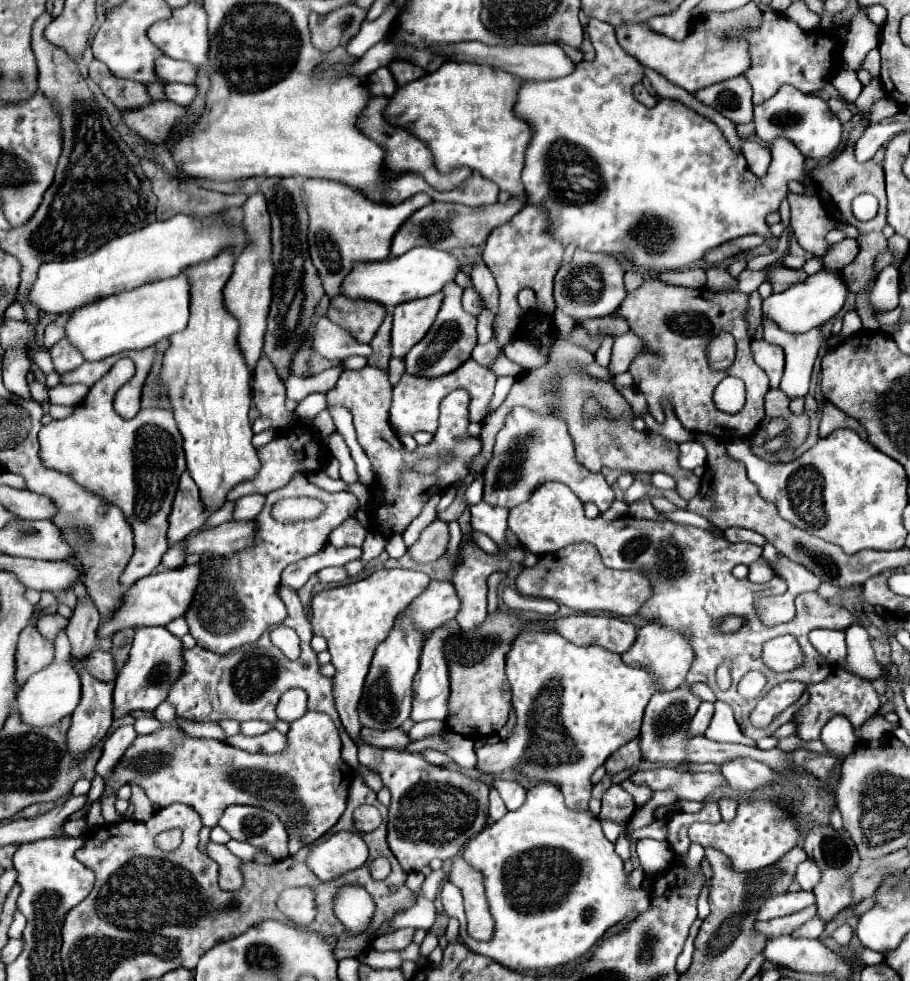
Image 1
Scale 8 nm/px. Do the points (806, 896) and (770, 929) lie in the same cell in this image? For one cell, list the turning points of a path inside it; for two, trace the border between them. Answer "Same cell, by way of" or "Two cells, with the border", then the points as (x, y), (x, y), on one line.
Two cells, with the border (757, 922), (793, 915), (795, 912), (802, 911), (802, 909), (815, 904)

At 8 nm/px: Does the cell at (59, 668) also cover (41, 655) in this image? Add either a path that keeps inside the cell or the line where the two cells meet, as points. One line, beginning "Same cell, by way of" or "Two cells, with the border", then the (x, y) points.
Two cells, with the border (19, 686), (22, 686), (34, 673), (37, 673), (38, 671), (45, 669), (50, 663), (52, 663), (53, 656), (55, 655), (54, 641)

